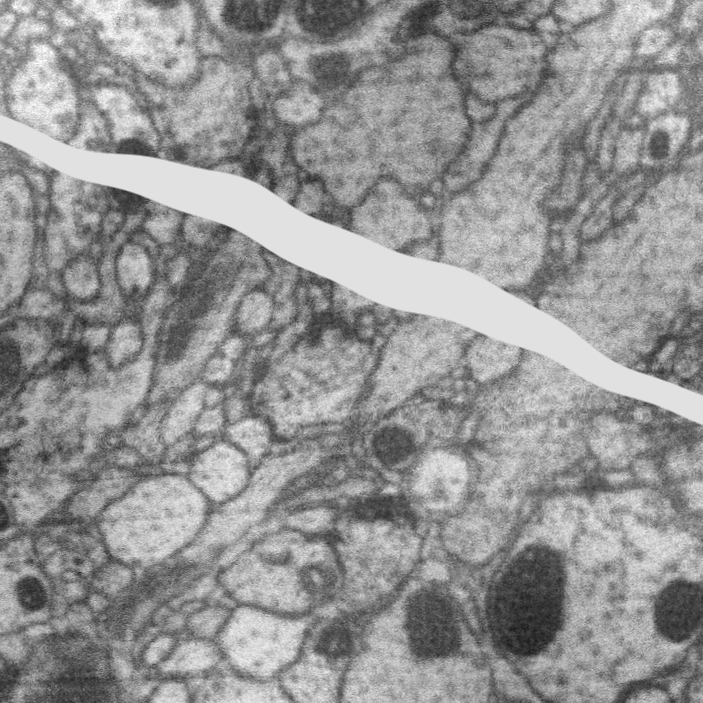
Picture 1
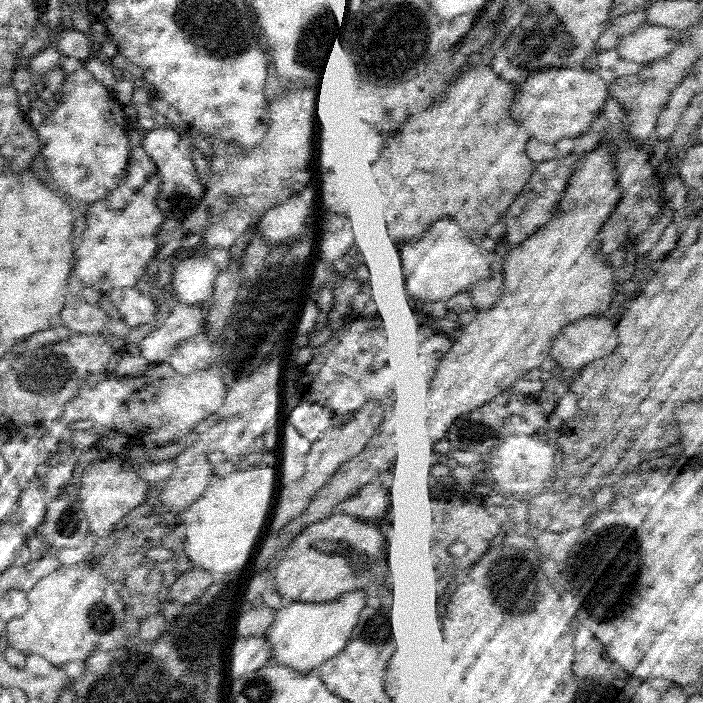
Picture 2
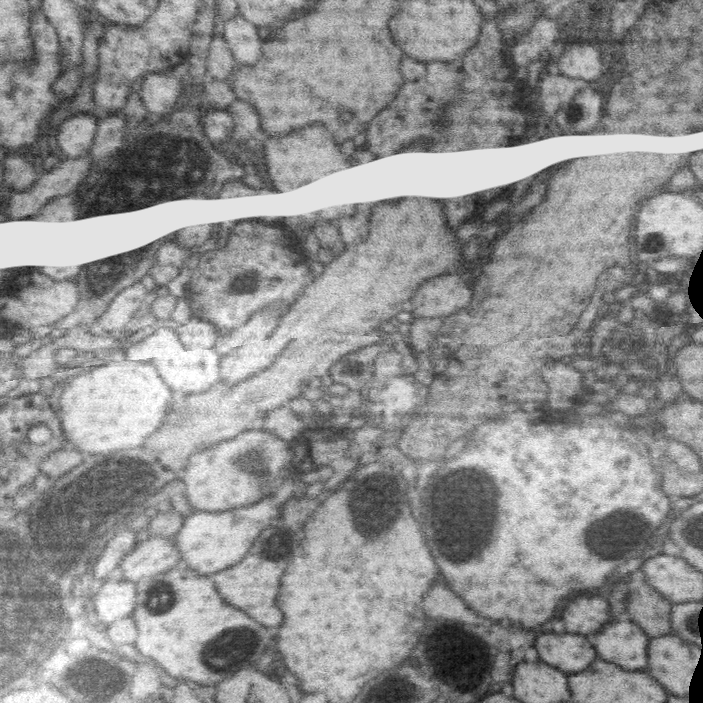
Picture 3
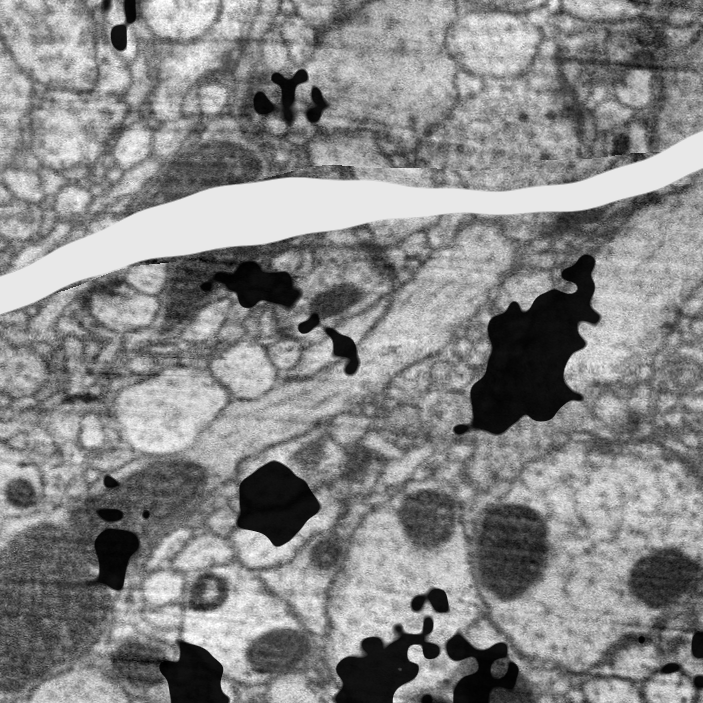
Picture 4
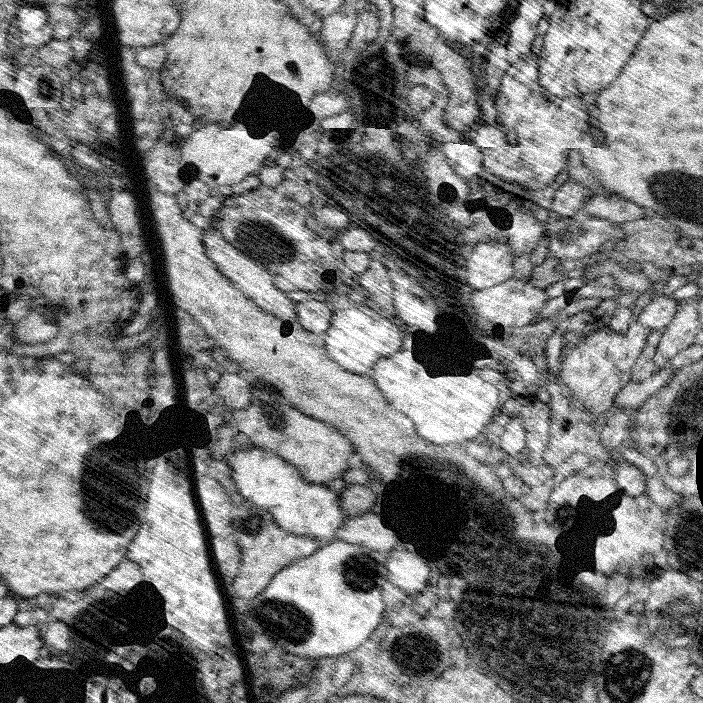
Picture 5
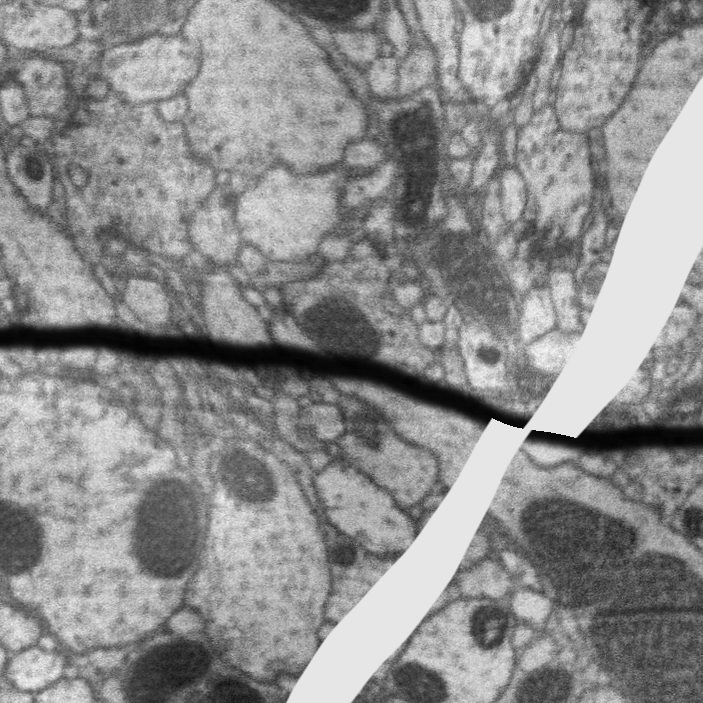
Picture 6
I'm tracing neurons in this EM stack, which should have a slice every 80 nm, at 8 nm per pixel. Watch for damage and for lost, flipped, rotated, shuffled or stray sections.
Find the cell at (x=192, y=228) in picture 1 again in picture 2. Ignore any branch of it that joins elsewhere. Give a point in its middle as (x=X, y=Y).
(x=286, y=219)

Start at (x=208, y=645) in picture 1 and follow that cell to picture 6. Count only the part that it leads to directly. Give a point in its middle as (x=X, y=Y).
(x=485, y=579)

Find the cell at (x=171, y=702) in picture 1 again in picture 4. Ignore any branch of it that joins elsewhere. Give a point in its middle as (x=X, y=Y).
(x=161, y=589)

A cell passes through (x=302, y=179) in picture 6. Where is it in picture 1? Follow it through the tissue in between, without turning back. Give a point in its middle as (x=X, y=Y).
(x=388, y=222)

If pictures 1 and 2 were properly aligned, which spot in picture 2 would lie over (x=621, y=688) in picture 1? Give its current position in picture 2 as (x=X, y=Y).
(x=701, y=654)

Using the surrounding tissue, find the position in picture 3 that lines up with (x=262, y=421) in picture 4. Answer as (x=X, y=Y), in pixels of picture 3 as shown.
(x=212, y=414)

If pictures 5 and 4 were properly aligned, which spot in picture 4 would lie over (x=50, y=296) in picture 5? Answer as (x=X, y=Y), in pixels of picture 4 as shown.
(x=602, y=378)

